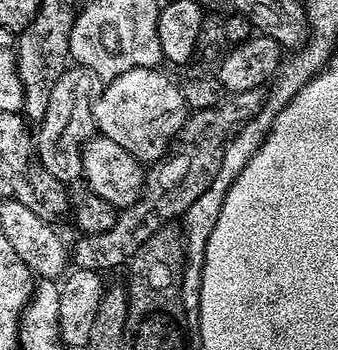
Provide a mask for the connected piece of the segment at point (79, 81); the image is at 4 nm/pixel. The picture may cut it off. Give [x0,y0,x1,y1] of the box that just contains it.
[37,65,105,185]

